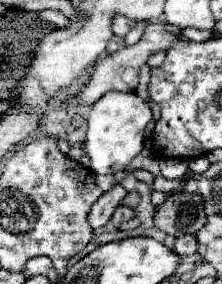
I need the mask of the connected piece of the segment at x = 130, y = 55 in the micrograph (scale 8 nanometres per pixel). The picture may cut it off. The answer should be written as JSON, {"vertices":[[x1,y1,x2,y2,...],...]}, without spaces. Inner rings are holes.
{"vertices":[[151,22,151,24,145,28,143,38,141,38,135,46,125,46,125,48,121,48,121,50,117,50,117,52,105,56,105,58,101,58,101,60,95,64,93,74,91,74,91,80,85,84,85,88,83,88,79,94,75,94,73,98,65,100,61,106,63,106,63,108,71,108,71,106,91,106,91,104,95,104,103,94,107,94,107,92,111,92,111,90,129,92,129,90,137,88,137,84,139,84,139,68,141,68,141,66,147,62,147,58,149,58,151,54,155,54,157,50,163,50,163,48,169,50,177,38,179,38,179,36,167,34,167,32,163,30,163,24]]}

